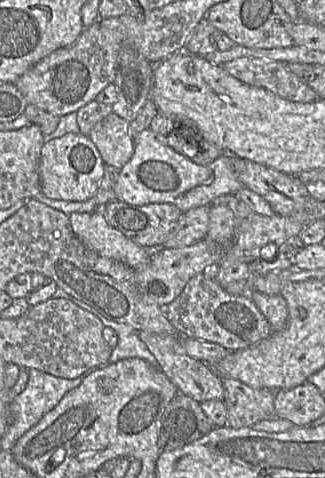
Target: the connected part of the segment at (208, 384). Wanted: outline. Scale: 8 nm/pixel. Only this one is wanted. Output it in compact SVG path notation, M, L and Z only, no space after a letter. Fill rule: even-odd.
M141 331L138 333L138 336L155 357L158 368L177 387L179 394L188 396L199 403L208 400L223 400L224 388L221 378L212 371L208 364L187 355L182 344L183 337L181 335L160 335Z

